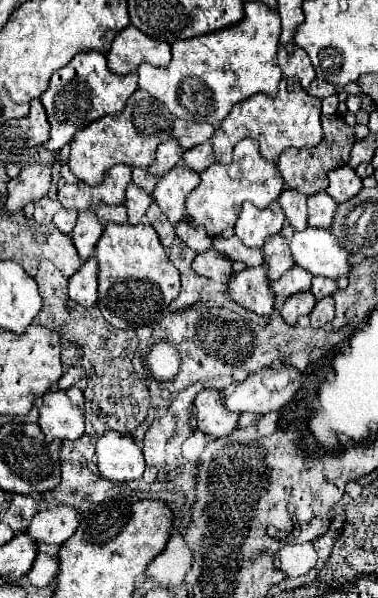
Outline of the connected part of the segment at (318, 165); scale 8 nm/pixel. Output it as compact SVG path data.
M323 116L323 140L317 148L287 148L277 162L277 168L285 180L285 184L305 196L311 196L315 192L325 192L327 190L327 172L333 168L339 168L349 162L351 148L355 144L355 128L347 126L341 116Z

